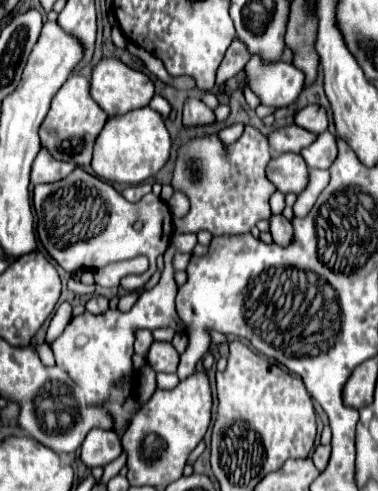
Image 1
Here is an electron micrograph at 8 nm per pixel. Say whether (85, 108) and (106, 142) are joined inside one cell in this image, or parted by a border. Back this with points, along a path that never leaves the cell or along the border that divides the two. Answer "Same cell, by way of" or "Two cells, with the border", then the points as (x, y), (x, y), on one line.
Two cells, with the border (89, 169), (91, 166), (91, 161), (93, 157), (93, 147), (96, 143), (96, 138), (104, 129), (104, 126), (106, 126), (109, 117)

